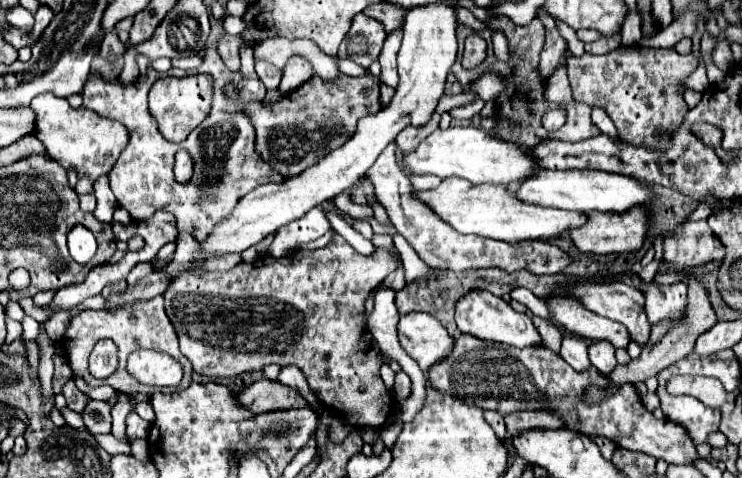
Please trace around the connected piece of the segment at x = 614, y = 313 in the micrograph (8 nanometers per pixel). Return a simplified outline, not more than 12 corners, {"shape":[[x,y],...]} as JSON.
{"shape":[[625,283],[581,285],[573,295],[589,311],[619,321],[647,343],[645,295]]}

